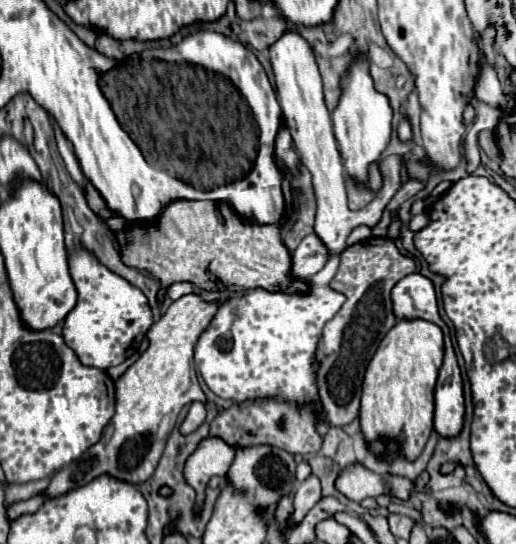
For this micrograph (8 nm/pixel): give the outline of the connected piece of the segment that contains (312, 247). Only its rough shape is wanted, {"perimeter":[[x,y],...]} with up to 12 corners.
{"perimeter":[[316,233],[292,253],[292,275],[310,279],[328,261]]}

